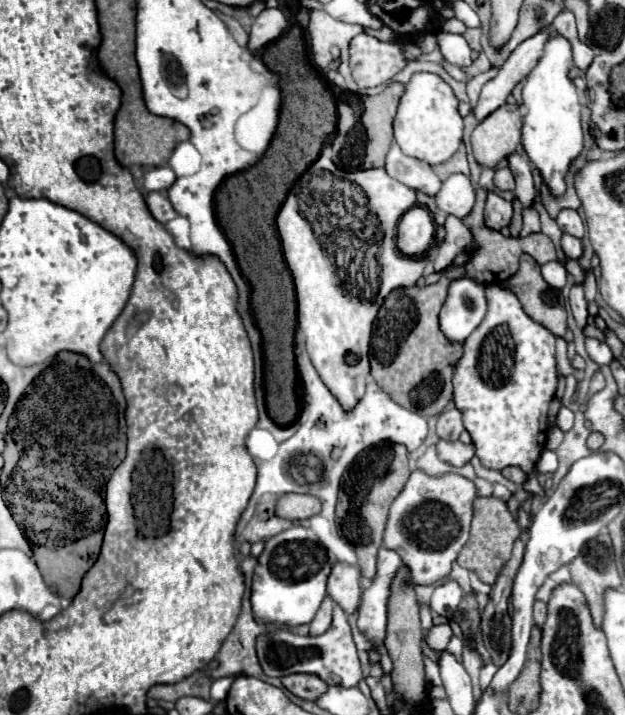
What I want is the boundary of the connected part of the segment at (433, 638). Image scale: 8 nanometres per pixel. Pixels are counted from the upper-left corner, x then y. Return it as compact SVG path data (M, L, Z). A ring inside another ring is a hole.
M439 624L439 626L433 626L429 630L429 636L425 638L427 644L435 650L435 652L443 652L449 644L449 640L453 638L453 632L451 632L451 626L449 624Z

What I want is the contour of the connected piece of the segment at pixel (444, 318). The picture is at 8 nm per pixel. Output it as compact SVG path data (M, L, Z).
M469 278L455 280L441 308L441 330L449 340L465 342L487 312L485 288Z

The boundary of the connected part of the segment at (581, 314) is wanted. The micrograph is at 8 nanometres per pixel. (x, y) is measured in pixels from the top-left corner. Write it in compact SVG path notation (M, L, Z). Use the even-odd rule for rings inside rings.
M575 284L571 288L569 302L571 302L571 312L573 312L575 320L577 320L577 326L583 330L587 326L587 316L589 316L589 312L587 312L587 300L583 296L583 286Z

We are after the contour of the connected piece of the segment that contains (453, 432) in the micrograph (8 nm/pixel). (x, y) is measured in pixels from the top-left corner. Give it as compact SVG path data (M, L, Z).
M451 408L451 410L445 410L439 414L439 420L437 420L439 438L457 440L461 432L463 432L463 422L461 422L461 412L457 408Z

